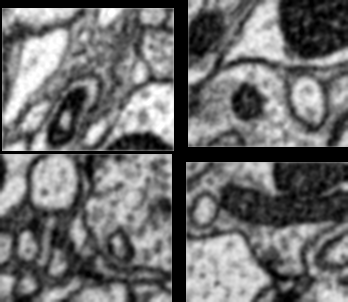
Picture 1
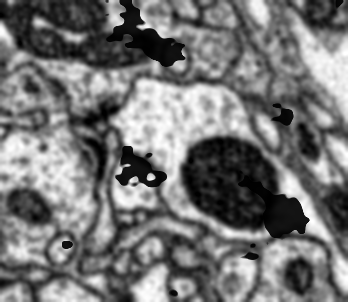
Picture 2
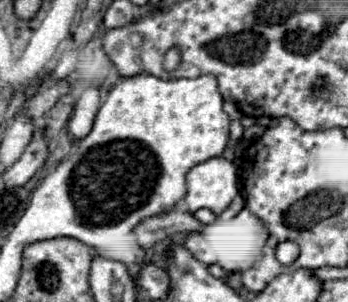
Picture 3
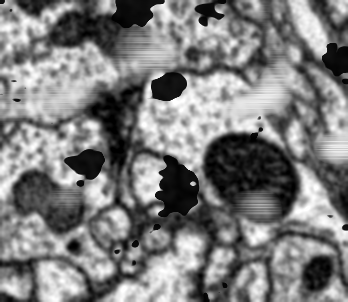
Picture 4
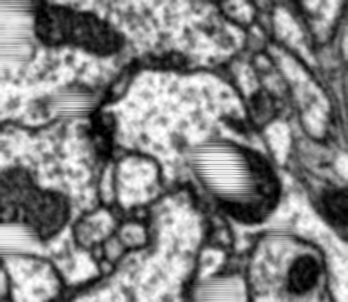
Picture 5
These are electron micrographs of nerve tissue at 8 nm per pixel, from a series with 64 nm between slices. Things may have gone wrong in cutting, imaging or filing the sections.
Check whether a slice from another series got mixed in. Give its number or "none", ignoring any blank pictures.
none

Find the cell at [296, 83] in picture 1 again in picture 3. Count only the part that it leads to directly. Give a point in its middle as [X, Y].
[113, 291]

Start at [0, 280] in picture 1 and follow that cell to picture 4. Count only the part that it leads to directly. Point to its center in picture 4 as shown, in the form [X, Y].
[223, 259]

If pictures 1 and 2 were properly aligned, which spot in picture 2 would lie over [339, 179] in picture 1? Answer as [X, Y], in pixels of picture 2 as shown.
[44, 19]

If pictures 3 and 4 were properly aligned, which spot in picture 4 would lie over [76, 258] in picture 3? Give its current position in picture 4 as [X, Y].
[285, 255]

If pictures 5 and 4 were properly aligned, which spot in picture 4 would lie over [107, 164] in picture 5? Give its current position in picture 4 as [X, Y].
[124, 162]

